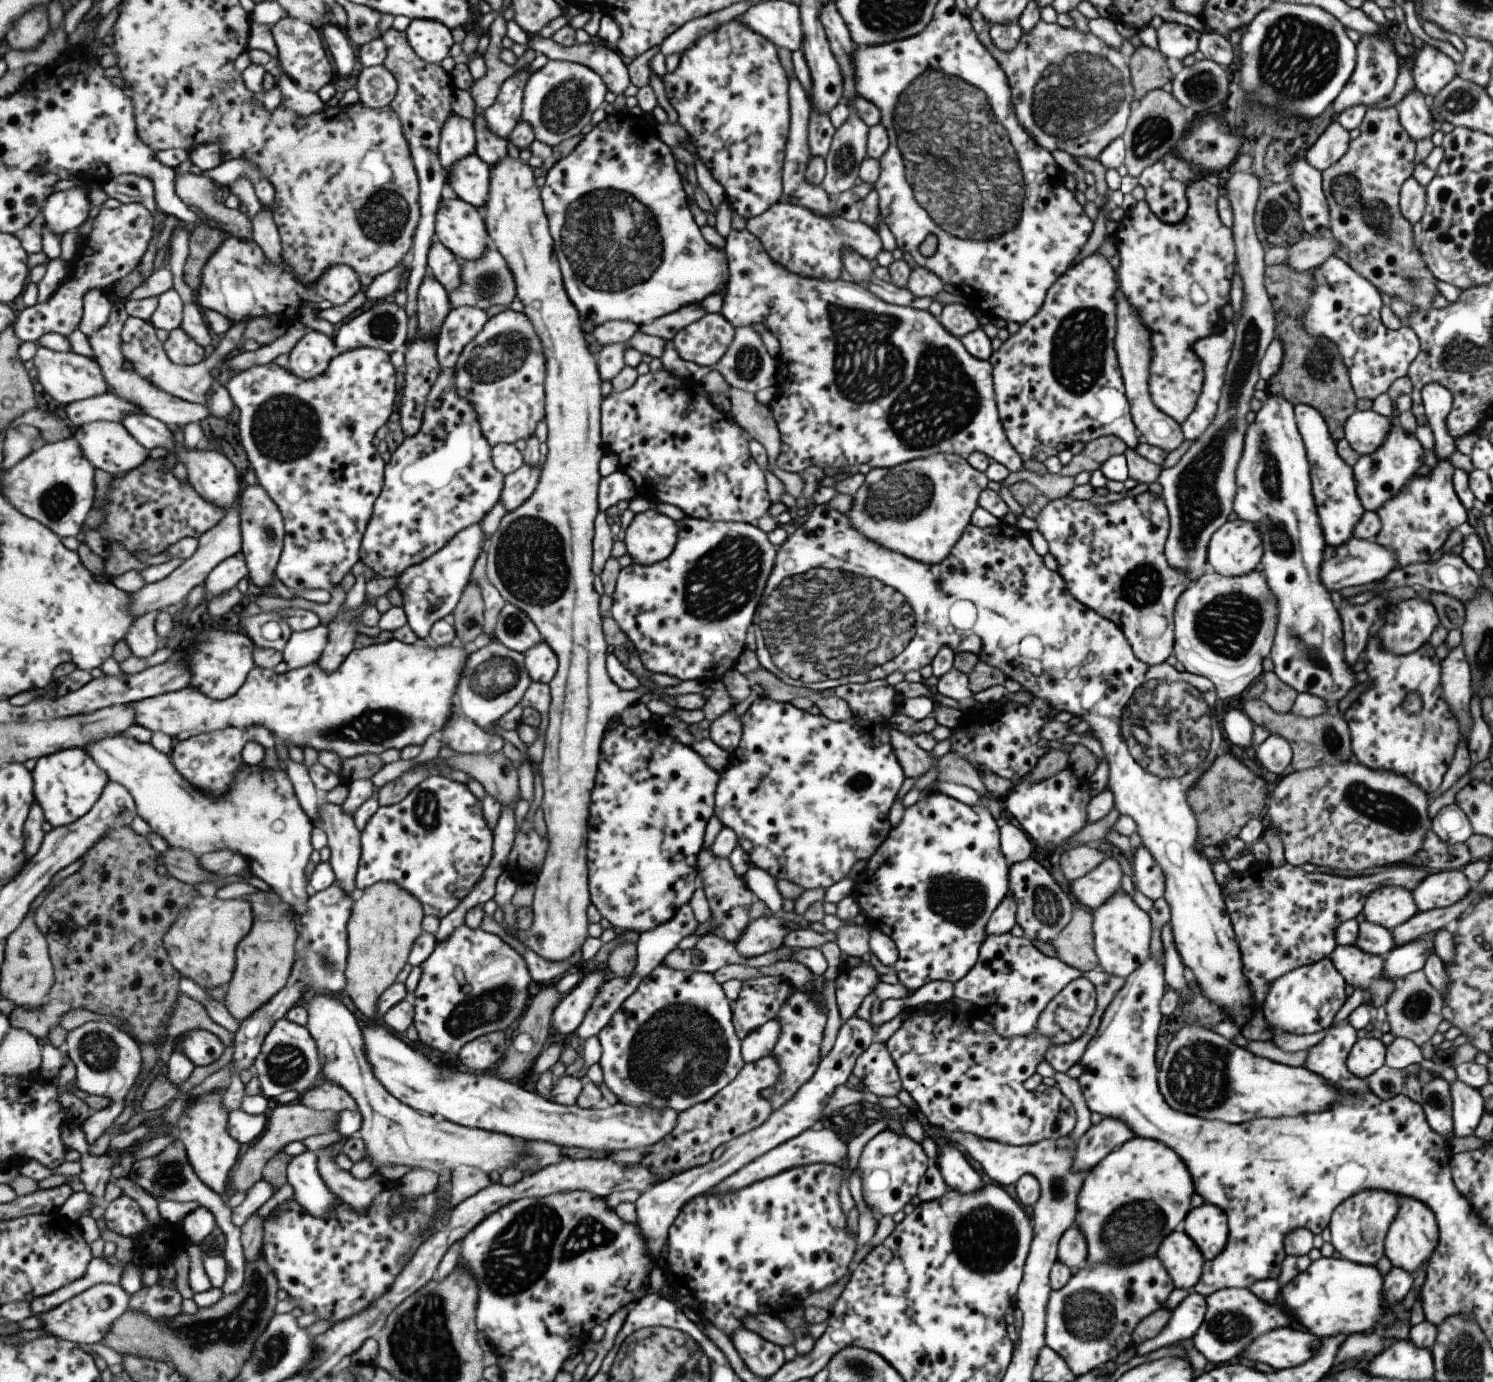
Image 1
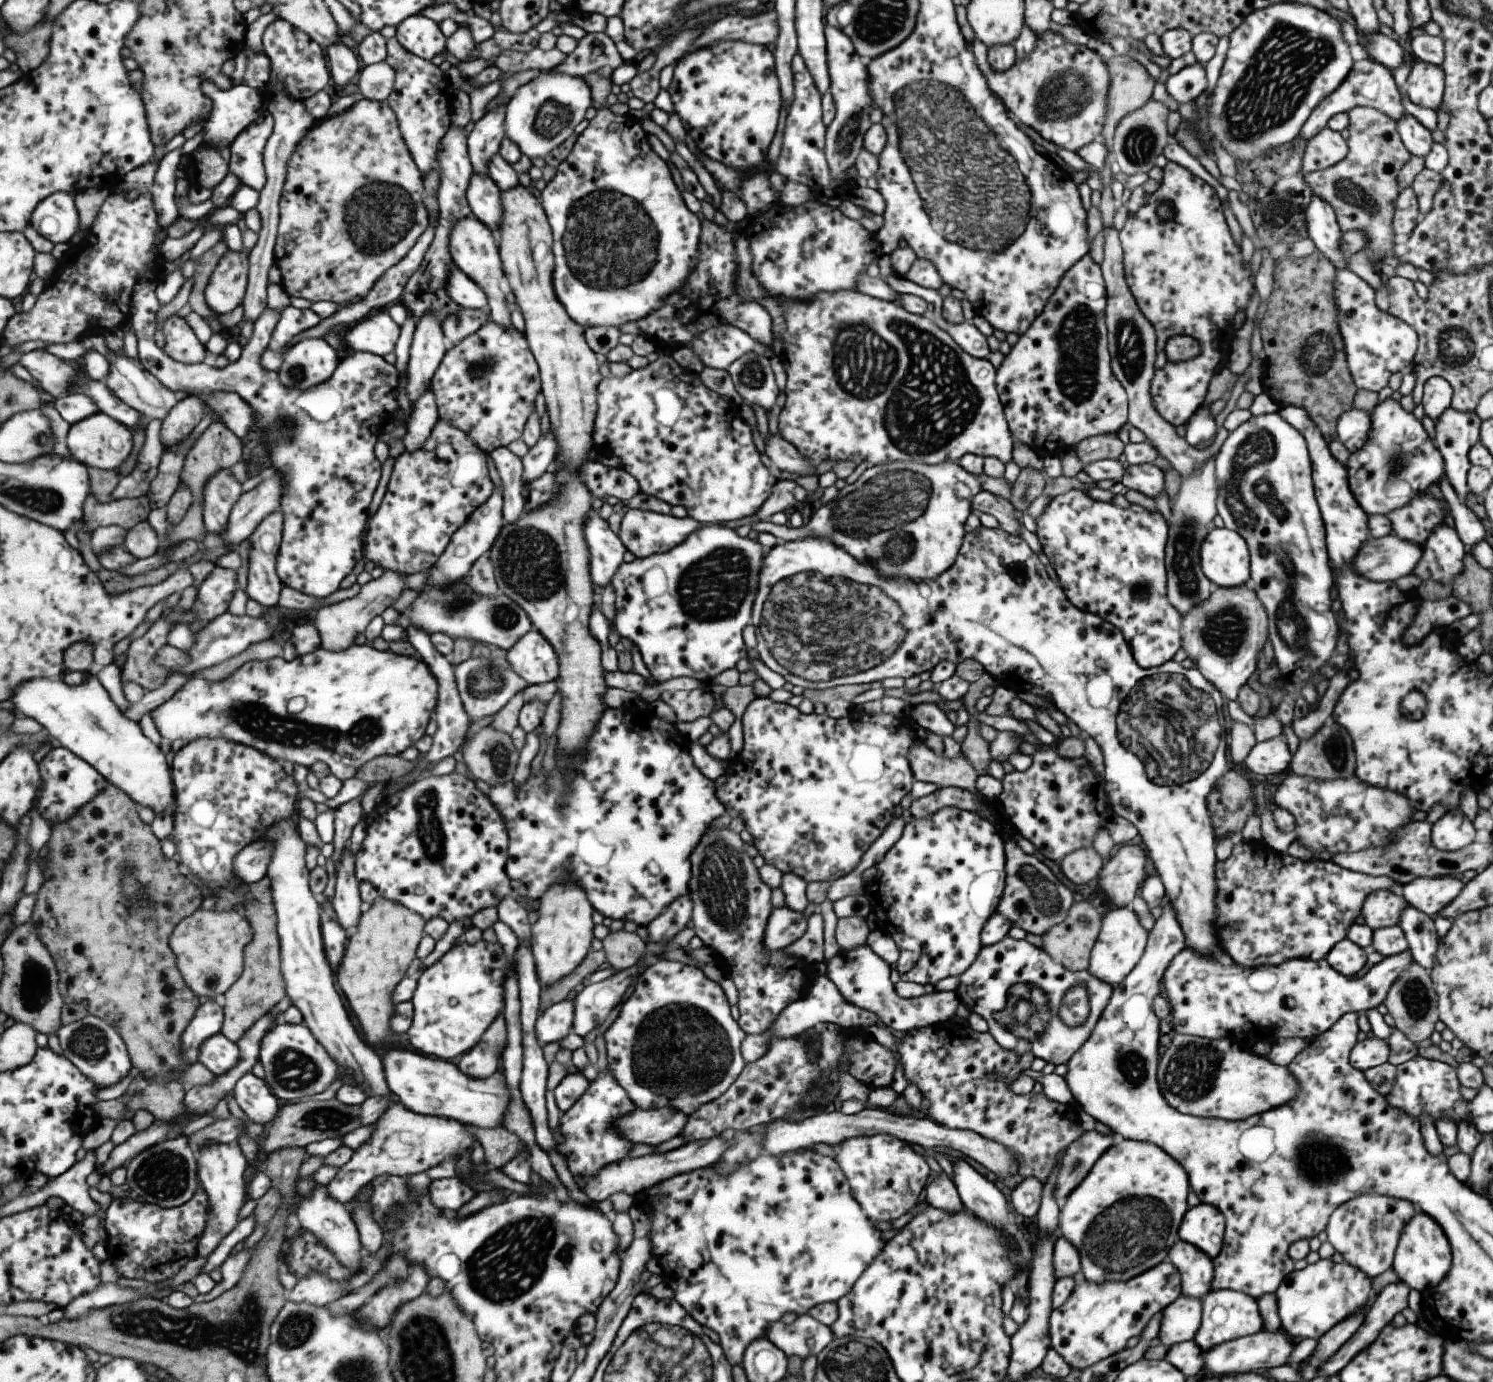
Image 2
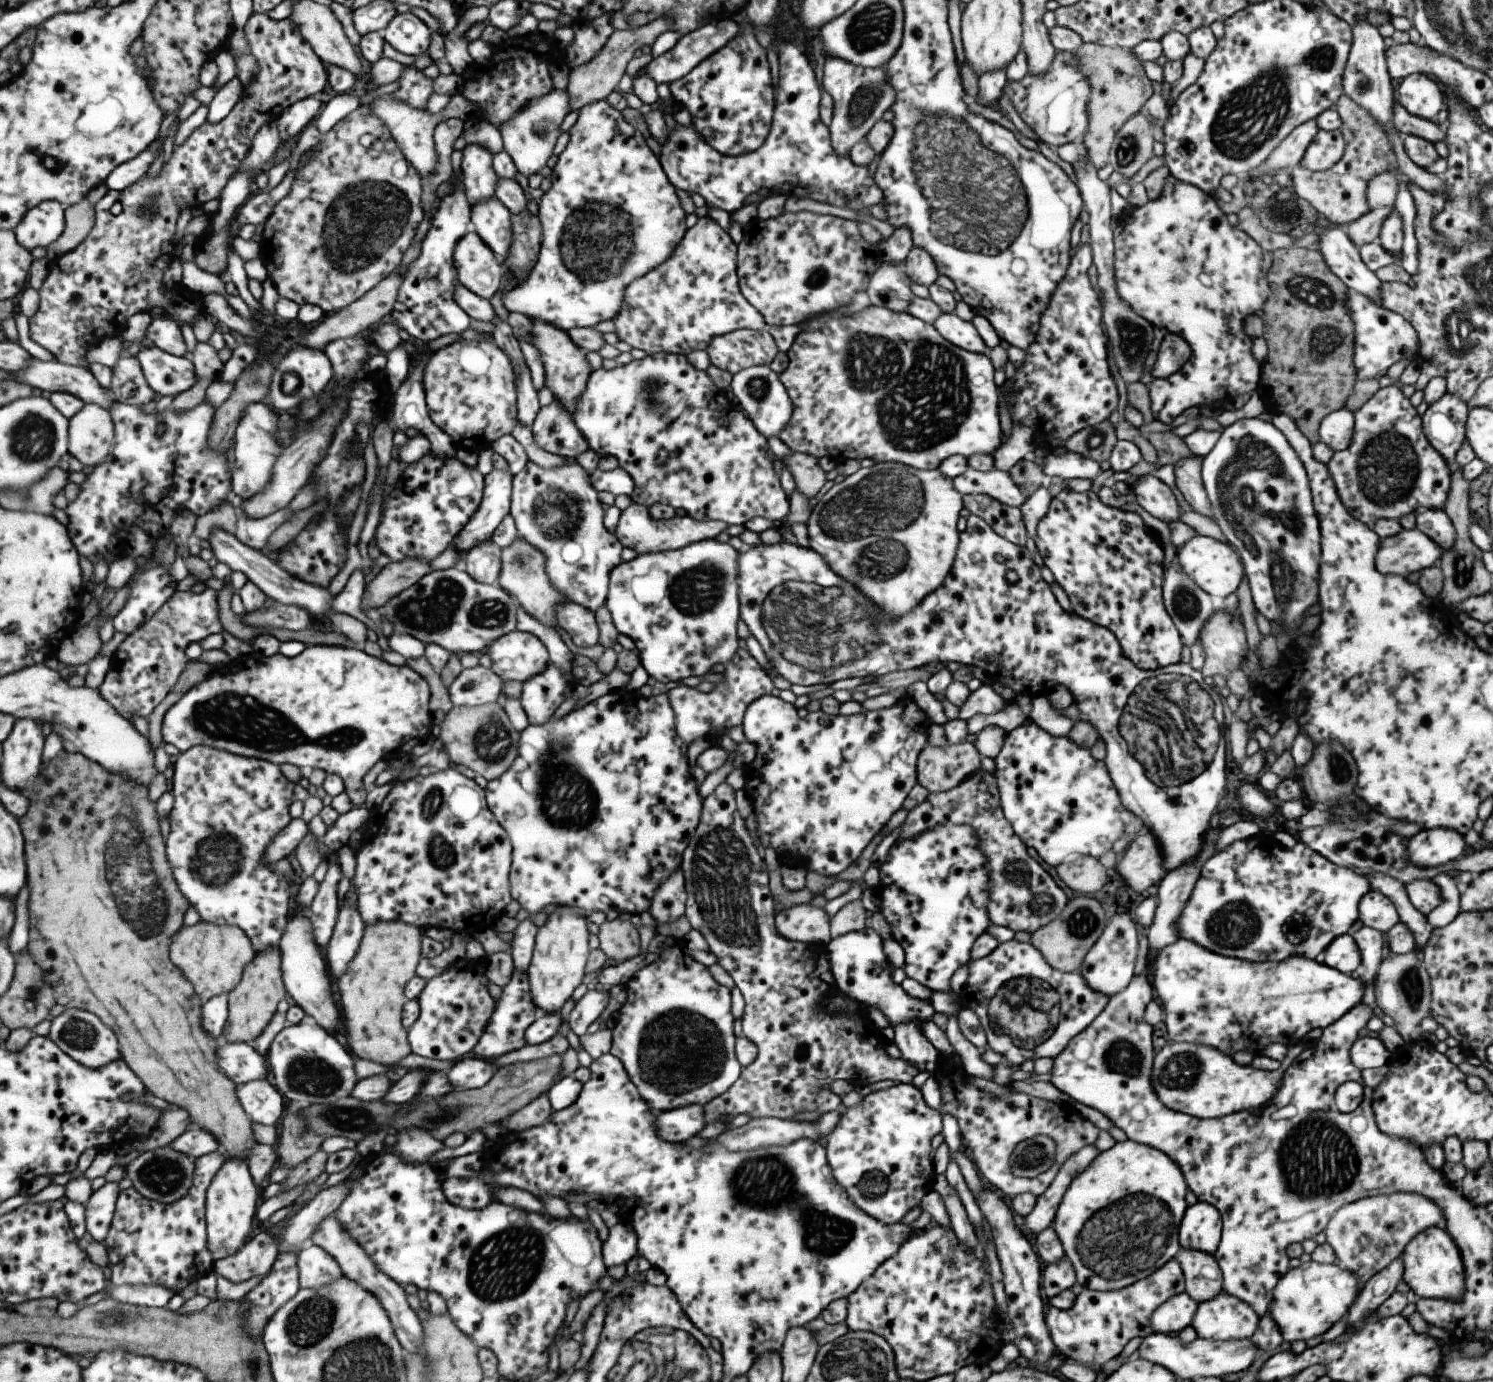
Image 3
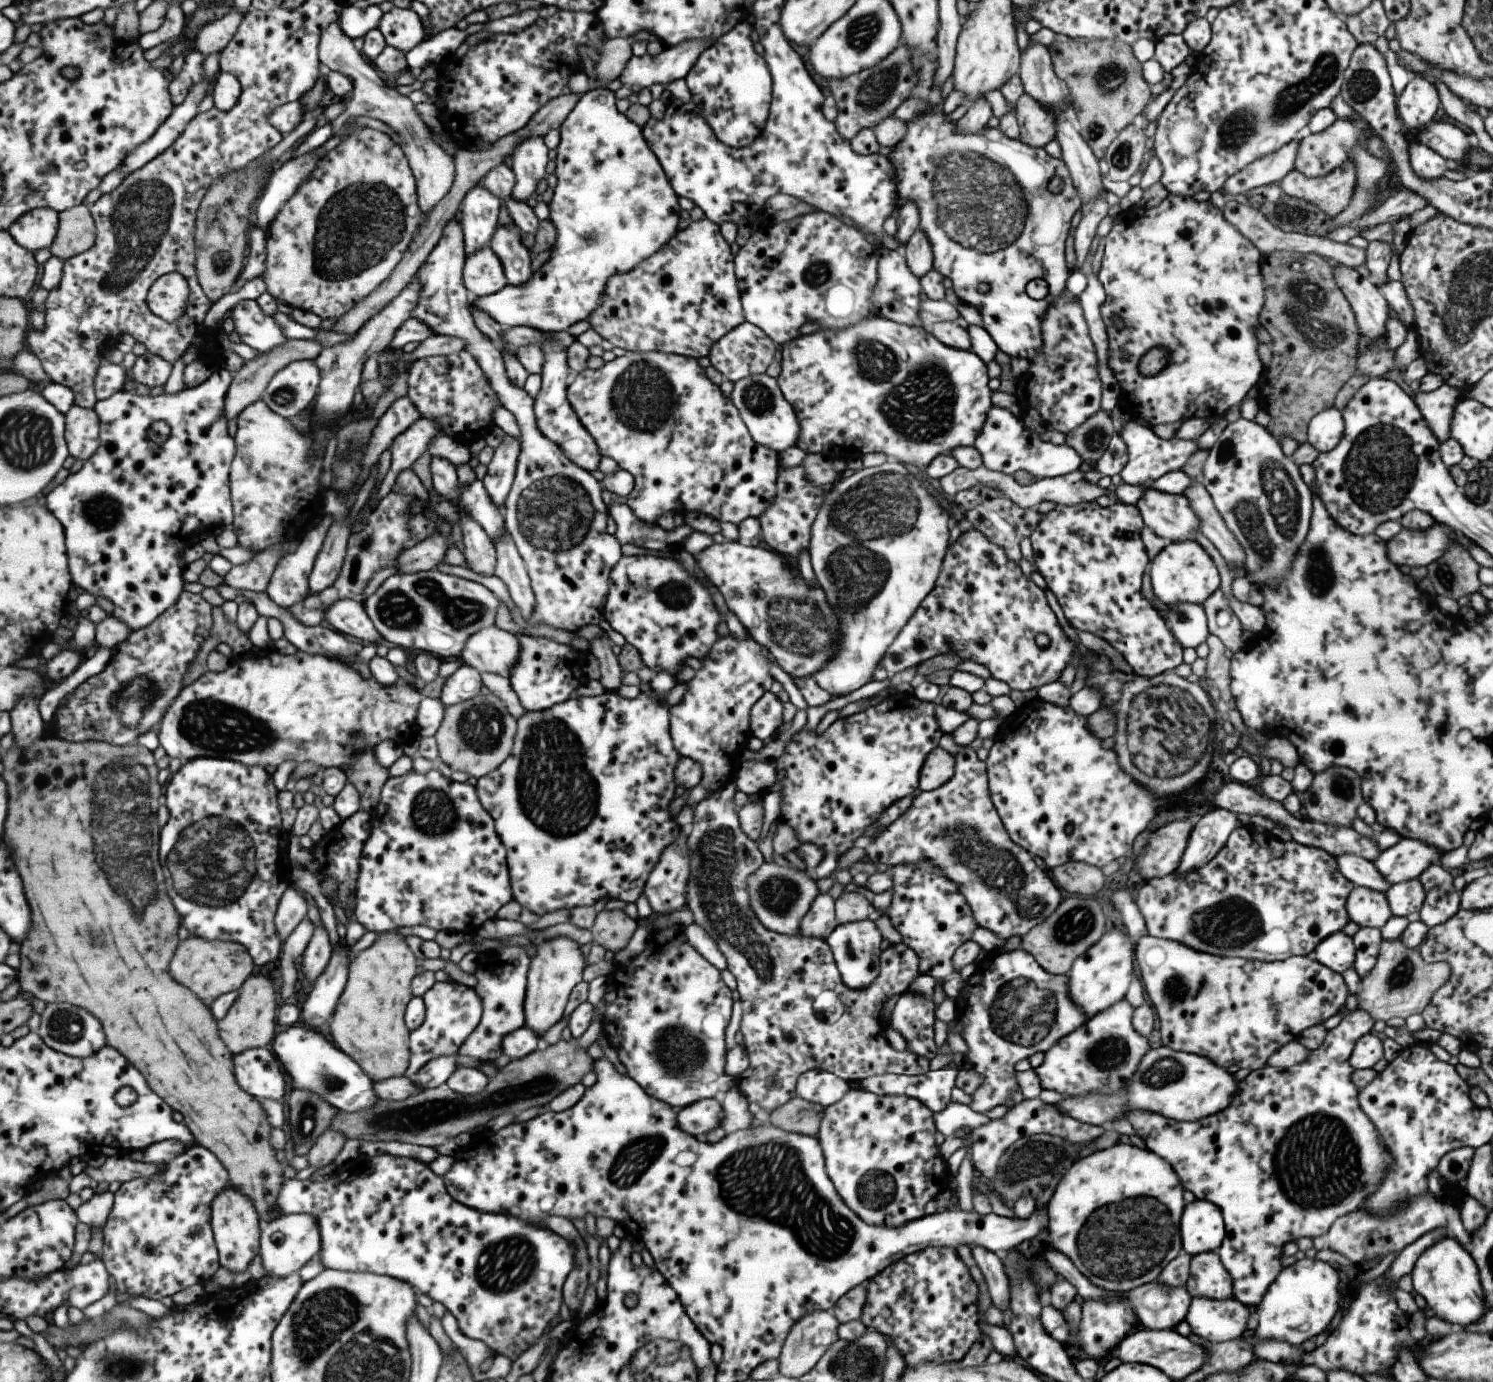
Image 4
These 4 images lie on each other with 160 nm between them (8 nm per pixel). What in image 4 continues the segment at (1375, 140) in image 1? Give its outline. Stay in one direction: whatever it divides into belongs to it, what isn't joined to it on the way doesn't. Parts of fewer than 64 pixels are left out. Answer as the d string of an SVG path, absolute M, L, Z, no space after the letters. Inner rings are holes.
M1350 158L1324 177L1304 177L1298 170L1291 169L1277 182L1277 192L1314 204L1333 218L1350 203L1356 185L1355 171Z

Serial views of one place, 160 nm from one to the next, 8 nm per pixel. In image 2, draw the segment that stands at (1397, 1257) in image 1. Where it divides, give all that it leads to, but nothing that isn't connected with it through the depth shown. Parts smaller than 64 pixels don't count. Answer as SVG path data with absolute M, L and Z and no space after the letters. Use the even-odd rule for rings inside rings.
M1417 1209L1413 1218L1405 1224L1399 1234L1399 1240L1397 1240L1391 1267L1400 1282L1406 1284L1409 1290L1420 1293L1437 1288L1437 1284L1443 1282L1445 1274L1449 1274L1451 1252L1447 1238L1441 1228L1427 1214L1420 1213Z

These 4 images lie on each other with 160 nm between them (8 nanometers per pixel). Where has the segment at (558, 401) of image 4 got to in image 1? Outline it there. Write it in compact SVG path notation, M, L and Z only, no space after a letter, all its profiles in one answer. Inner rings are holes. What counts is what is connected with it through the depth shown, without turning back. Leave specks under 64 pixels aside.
M522 464L516 472L504 476L499 502L507 512L518 508L533 493L539 476L539 468L541 468L540 464L537 466Z

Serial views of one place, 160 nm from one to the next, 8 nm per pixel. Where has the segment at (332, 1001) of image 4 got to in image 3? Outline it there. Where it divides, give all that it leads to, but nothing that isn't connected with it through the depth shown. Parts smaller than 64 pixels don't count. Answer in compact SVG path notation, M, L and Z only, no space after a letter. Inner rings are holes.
M344 898L329 948L325 953L330 966L330 974L332 978L335 978L335 982L339 980L347 970L349 963L355 958L361 946L366 925L358 906L345 901Z

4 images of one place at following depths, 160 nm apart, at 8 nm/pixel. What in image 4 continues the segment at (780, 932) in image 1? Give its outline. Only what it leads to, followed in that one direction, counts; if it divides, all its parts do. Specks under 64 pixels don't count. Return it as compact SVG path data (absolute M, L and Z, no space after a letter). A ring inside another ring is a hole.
M828 893L818 894L799 921L798 934L826 939L836 925L834 900Z

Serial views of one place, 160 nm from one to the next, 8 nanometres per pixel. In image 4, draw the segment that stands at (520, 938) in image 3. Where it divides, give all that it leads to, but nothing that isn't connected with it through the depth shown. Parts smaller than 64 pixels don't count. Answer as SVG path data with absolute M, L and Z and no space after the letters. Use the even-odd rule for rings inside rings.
M668 672L659 673L651 682L652 694L645 695L640 692L635 698L626 699L617 693L603 693L594 697L579 697L567 699L559 704L542 711L524 711L516 720L513 748L511 754L505 758L503 764L479 777L476 780L476 795L480 799L481 806L491 815L495 822L495 832L501 838L505 850L507 850L506 865L509 875L510 891L512 899L525 910L541 916L549 911L572 909L573 907L592 907L597 900L617 899L623 902L635 902L643 892L645 881L651 869L657 864L661 851L671 845L684 829L677 825L675 816L669 813L669 804L676 798L673 795L676 783L673 771L680 754L673 746L669 734L668 708L665 702L667 692L677 683Z

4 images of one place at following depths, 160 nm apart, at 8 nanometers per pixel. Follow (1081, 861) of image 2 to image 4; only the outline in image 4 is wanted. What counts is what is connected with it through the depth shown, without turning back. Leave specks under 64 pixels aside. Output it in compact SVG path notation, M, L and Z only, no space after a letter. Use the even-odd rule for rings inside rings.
M1069 861L1056 866L1050 869L1049 874L1054 884L1069 894L1093 896L1105 884L1105 877L1100 868L1077 861Z

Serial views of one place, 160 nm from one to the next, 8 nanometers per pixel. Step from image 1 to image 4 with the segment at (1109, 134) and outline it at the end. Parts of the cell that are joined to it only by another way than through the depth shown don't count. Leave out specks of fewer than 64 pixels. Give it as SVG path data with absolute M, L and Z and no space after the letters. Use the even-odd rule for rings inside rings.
M1021 93L1014 104L1019 140L1030 147L1043 148L1056 135L1054 114L1032 96Z

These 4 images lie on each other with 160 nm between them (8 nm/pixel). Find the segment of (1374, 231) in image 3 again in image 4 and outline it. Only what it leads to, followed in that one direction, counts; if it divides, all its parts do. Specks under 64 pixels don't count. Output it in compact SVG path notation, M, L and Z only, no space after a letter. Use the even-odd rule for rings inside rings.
M1403 188L1393 196L1387 197L1375 209L1369 209L1367 213L1363 213L1357 220L1356 228L1361 231L1385 223L1392 224L1401 216L1410 216L1425 205L1427 205L1426 200Z

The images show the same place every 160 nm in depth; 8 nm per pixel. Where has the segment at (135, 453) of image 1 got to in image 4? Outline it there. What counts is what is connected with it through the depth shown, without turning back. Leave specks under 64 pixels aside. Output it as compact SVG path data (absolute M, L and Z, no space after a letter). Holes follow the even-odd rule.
M73 405L66 414L70 454L87 462L101 446L101 419L94 408Z

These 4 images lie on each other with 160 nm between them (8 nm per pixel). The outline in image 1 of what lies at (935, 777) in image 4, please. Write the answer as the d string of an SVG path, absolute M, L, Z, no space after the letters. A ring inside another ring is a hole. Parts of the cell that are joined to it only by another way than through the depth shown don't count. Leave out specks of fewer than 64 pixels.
M888 724L887 728L889 728L889 742L893 748L893 754L905 777L917 779L925 774L930 768L928 752L921 750L909 735L898 732Z

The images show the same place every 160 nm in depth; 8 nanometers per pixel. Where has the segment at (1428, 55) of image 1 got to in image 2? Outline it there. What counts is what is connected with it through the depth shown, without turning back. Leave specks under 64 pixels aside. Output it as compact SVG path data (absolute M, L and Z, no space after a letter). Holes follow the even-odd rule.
M1421 60L1413 62L1403 86L1409 102L1436 111L1440 109L1443 88L1443 70L1440 66L1433 66Z

